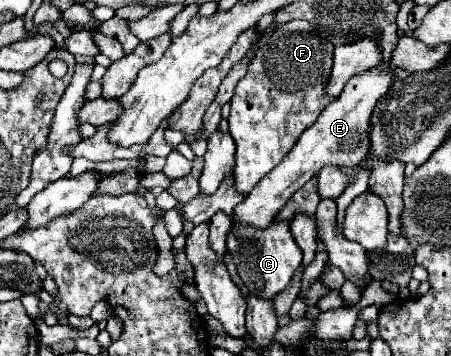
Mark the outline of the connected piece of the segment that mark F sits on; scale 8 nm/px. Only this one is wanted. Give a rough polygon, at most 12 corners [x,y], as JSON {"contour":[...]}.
{"contour":[[275,29],[231,99],[235,189],[249,191],[321,111],[333,43]]}

